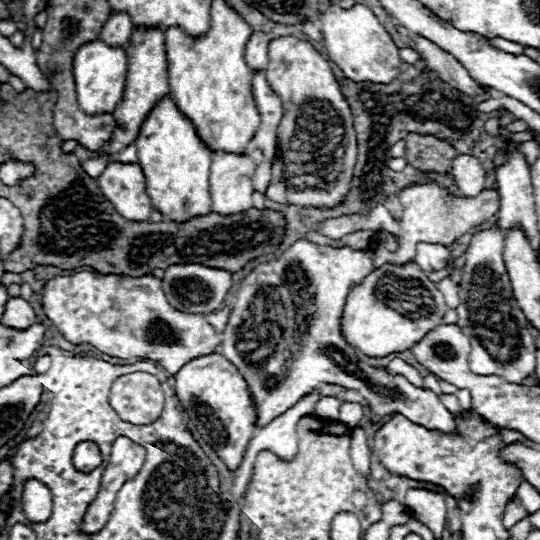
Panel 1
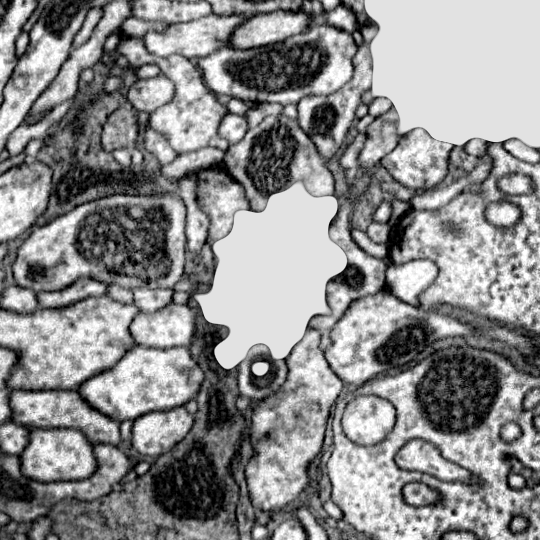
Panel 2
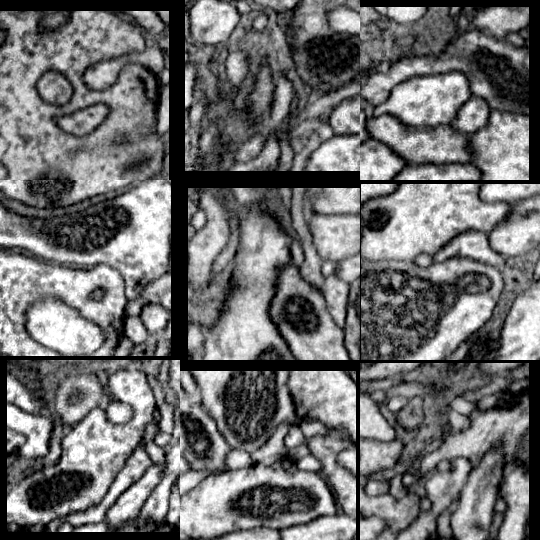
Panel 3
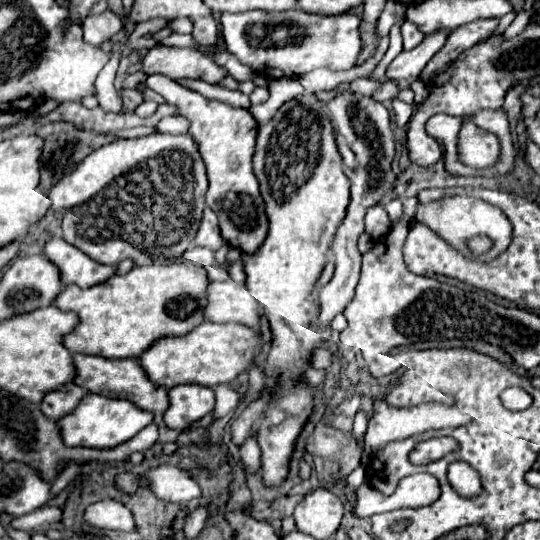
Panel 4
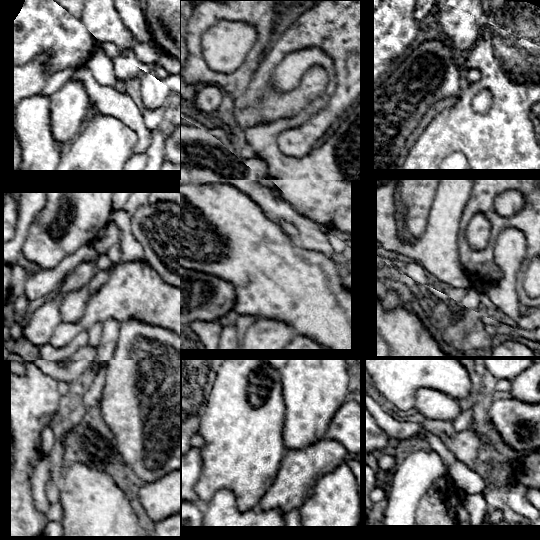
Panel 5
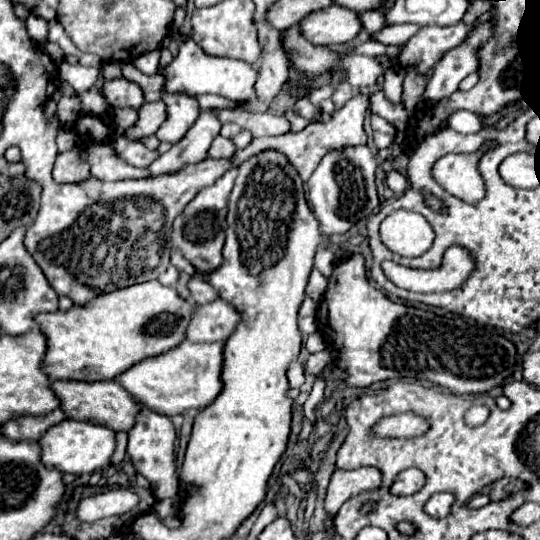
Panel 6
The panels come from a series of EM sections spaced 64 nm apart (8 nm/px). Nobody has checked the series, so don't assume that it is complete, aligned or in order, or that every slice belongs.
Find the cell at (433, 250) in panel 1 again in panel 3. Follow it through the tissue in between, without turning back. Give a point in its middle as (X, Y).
(294, 438)

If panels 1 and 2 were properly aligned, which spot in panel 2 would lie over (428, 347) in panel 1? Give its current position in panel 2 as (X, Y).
(320, 130)

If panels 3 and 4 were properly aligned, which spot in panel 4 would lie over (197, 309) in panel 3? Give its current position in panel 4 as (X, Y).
(348, 236)

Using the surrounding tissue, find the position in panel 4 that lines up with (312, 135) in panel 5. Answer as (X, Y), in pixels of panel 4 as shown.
(432, 263)

